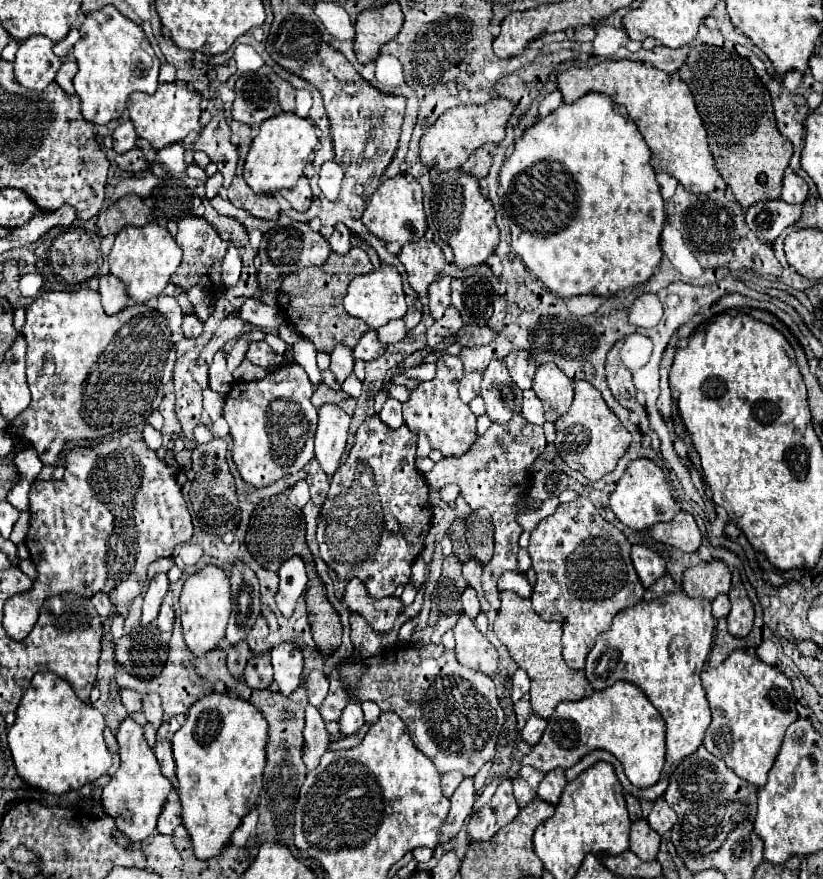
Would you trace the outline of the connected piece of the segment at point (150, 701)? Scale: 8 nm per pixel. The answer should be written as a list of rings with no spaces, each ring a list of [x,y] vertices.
[[[150,693],[142,699],[142,713],[146,715],[148,723],[154,725],[154,729],[158,729],[164,721],[164,713],[162,713],[162,707],[160,707],[160,697],[156,693]]]

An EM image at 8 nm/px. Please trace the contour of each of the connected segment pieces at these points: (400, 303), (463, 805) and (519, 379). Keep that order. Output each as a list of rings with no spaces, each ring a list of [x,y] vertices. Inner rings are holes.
[[[382,263],[378,269],[354,277],[348,285],[348,293],[344,297],[344,309],[348,315],[358,317],[368,323],[370,329],[378,329],[384,323],[392,319],[402,319],[406,315],[406,301],[404,301],[404,289],[402,289],[402,277],[394,265]]]
[[[464,777],[464,781],[460,783],[460,787],[454,791],[452,795],[452,807],[450,813],[442,825],[442,835],[440,835],[440,843],[452,839],[460,827],[464,825],[464,819],[472,813],[472,803],[476,799],[476,791],[474,791],[474,777]]]
[[[512,351],[506,359],[504,359],[514,383],[520,389],[530,389],[532,387],[532,379],[536,373],[536,361],[532,357],[532,353],[528,351]]]

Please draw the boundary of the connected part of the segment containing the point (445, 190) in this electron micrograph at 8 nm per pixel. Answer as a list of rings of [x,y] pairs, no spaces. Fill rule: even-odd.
[[[450,169],[444,173],[438,173],[438,177],[432,183],[432,217],[434,227],[444,239],[452,251],[454,261],[460,269],[480,265],[488,259],[490,253],[494,253],[498,245],[498,227],[494,223],[494,207],[488,197],[482,195],[478,179],[462,169]]]

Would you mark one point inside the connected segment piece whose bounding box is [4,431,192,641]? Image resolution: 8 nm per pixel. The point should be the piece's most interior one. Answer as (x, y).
(118, 507)

